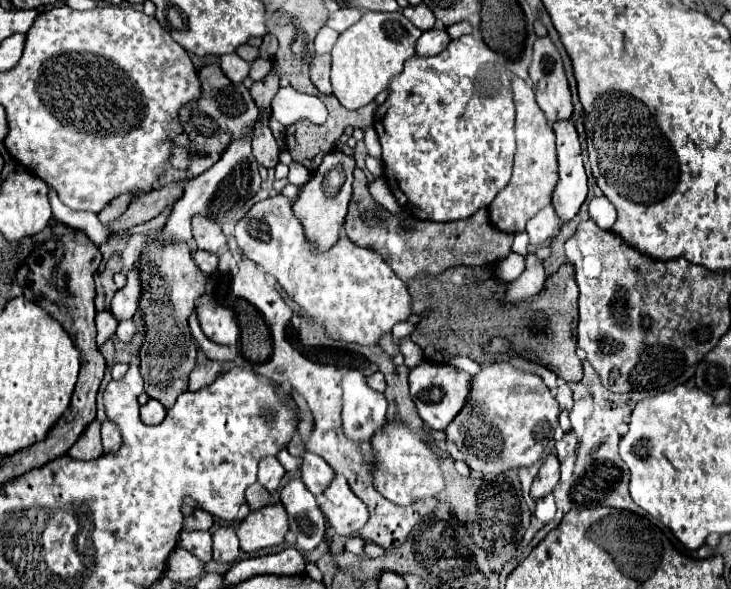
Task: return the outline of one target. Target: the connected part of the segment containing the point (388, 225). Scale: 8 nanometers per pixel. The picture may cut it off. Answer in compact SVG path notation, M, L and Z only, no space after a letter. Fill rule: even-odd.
M355 170L353 180L353 196L349 202L349 212L345 218L347 236L363 248L377 252L393 272L409 286L413 276L421 276L421 272L429 272L429 276L443 272L445 268L453 268L459 264L465 266L485 266L497 262L501 256L511 252L513 236L497 230L489 220L489 210L481 208L471 218L457 222L429 222L429 220L413 220L413 224L405 226L405 214L391 214L381 204L377 204L369 192L367 178L363 170Z

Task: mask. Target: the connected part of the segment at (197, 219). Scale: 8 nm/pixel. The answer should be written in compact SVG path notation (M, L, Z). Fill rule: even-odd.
M193 216L193 240L197 248L207 252L217 252L227 242L221 226L205 216Z

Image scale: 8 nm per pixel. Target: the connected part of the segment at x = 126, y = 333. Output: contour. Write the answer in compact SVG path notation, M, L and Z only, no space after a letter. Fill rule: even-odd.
M127 320L127 322L119 322L115 334L117 334L119 340L129 342L129 340L133 338L133 334L135 334L135 326L133 326L133 322L131 322L131 320Z

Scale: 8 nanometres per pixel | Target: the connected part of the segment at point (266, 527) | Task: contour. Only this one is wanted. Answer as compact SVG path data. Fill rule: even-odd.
M269 504L251 512L239 524L237 536L243 552L255 552L261 548L279 546L285 540L287 530L287 512L283 504Z

